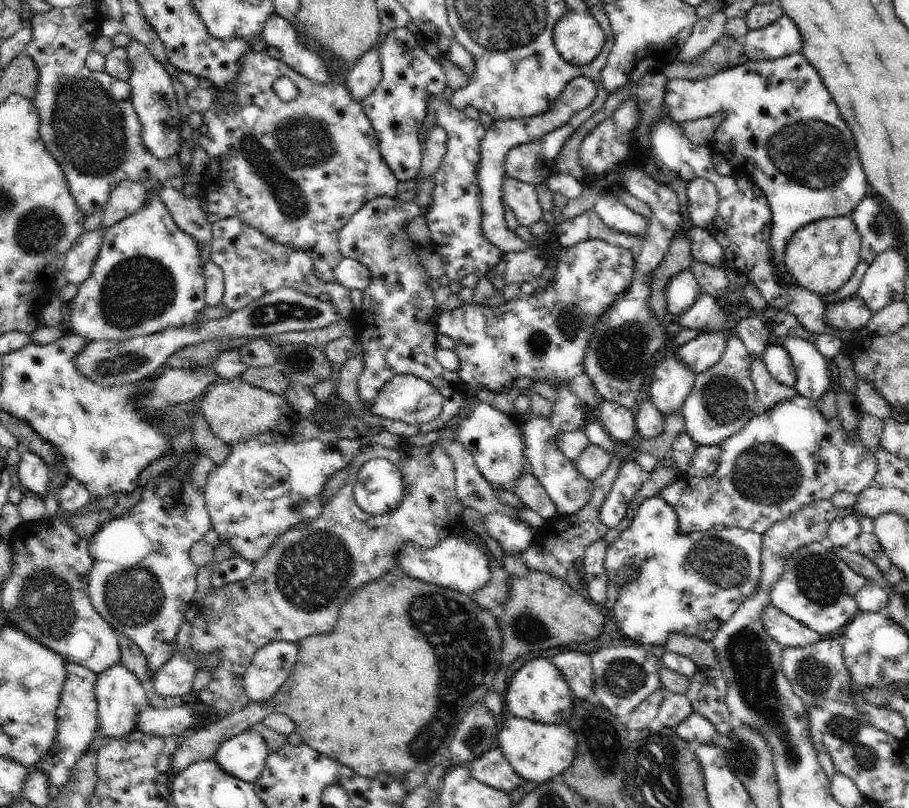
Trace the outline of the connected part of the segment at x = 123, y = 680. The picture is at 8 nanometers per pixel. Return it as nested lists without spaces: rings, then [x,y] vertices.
[[[116,663],[97,674],[95,695],[98,703],[99,728],[106,737],[121,739],[137,730],[137,717],[150,706],[150,688],[142,684],[125,666]]]

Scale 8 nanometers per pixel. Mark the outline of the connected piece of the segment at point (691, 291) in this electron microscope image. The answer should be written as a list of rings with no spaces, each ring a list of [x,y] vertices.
[[[682,271],[667,282],[665,291],[668,310],[672,314],[681,315],[695,303],[695,300],[701,295],[702,288],[692,273]]]

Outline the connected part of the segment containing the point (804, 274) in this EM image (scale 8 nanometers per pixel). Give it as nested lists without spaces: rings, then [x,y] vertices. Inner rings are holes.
[[[848,215],[818,219],[799,228],[788,241],[785,265],[797,284],[820,297],[839,291],[854,274],[860,260],[861,236]]]

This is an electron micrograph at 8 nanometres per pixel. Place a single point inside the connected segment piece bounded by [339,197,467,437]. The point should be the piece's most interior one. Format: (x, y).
(400, 321)

